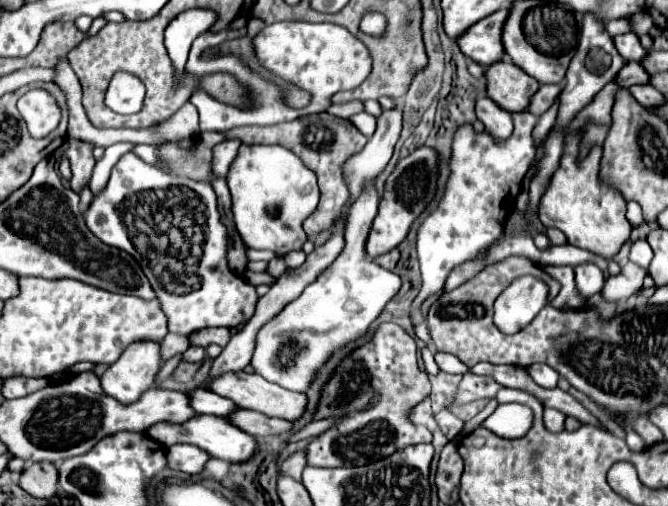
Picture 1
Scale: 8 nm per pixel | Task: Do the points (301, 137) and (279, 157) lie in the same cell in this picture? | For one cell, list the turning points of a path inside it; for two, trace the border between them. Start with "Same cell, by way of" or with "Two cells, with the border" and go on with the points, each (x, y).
Two cells, with the border (241, 144), (280, 145), (288, 148), (288, 150), (294, 152), (302, 160), (306, 168), (309, 168), (316, 174), (321, 194)

